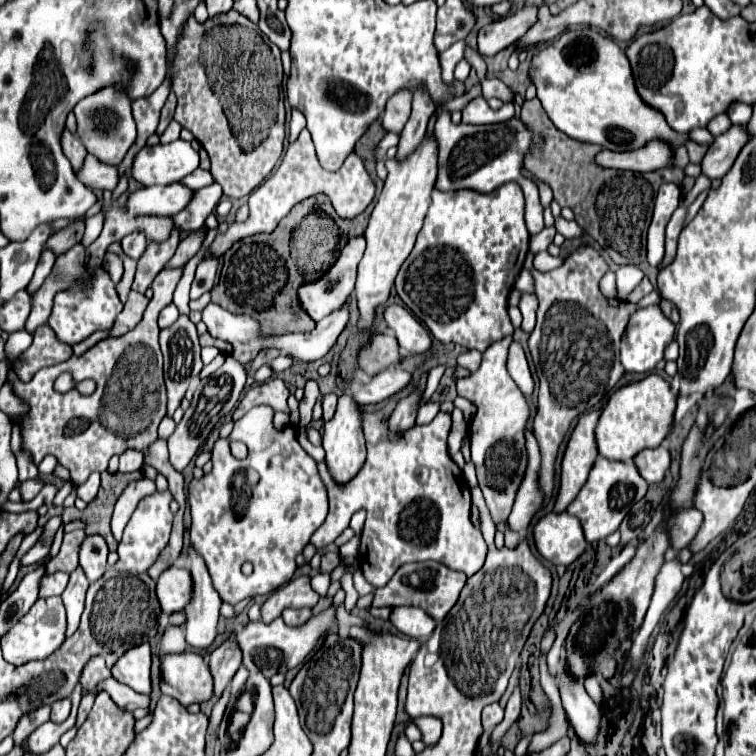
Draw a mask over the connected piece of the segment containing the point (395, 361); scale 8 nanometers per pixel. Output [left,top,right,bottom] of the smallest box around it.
[359,333,403,377]

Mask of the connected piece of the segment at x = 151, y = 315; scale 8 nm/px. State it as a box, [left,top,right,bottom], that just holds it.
[5,267,185,485]

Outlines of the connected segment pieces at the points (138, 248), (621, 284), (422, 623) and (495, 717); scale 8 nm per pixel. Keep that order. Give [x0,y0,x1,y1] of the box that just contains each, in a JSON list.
[[121,233,147,261],[617,265,635,299],[391,607,435,637],[483,703,503,733]]

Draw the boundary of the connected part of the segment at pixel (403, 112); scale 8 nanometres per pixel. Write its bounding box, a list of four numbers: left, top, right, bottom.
[383,91,411,133]

